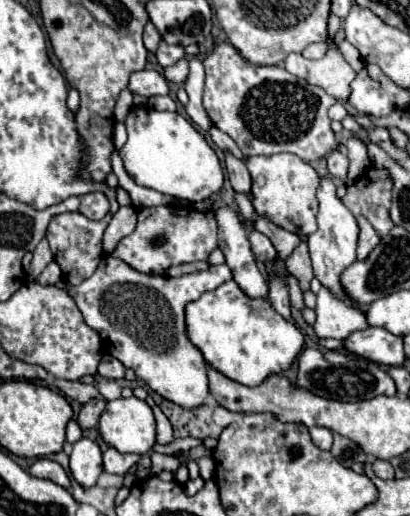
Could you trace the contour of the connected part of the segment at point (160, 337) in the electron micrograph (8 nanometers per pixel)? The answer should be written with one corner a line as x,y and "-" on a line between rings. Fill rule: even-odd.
103,255
97,271
81,285
69,287
69,295
75,299
85,323
99,331
103,349
125,367
131,367
137,379
145,381
163,399
179,403
179,407
201,407
209,395
207,363
187,337
185,307
205,291
231,279
227,265
183,277
155,277
135,271
117,257

